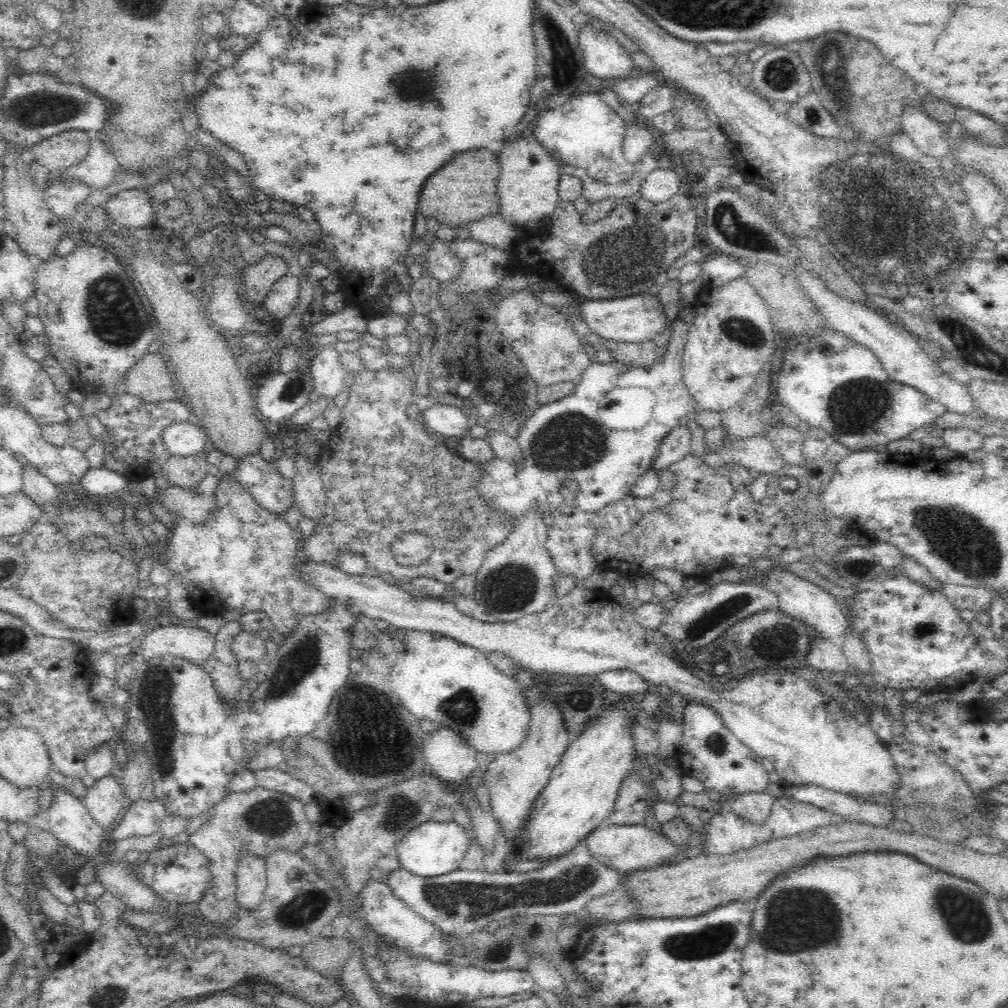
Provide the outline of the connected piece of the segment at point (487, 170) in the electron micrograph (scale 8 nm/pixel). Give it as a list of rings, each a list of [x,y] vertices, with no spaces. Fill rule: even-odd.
[[[488,150],[462,152],[454,156],[450,164],[446,164],[446,168],[440,168],[426,180],[420,192],[418,212],[422,212],[426,218],[434,216],[442,226],[454,229],[490,215],[498,215],[499,202],[495,186],[500,172],[494,152]]]

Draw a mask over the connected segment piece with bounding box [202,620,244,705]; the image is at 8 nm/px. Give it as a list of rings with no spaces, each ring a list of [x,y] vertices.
[[[239,620],[225,623],[215,637],[214,652],[202,663],[213,678],[218,694],[229,705],[240,699],[240,687],[244,685],[239,675],[239,661],[230,651],[233,639],[241,631]]]

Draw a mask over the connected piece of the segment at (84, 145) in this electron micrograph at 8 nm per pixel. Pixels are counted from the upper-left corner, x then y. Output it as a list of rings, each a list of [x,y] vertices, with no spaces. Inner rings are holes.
[[[80,130],[60,132],[31,147],[35,162],[48,171],[64,171],[77,166],[90,151],[90,134]]]

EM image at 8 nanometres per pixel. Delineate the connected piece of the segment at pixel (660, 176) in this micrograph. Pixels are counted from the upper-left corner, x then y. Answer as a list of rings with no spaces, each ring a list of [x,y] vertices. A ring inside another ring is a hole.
[[[657,168],[642,181],[638,197],[656,204],[672,198],[680,186],[681,174],[672,169]]]

